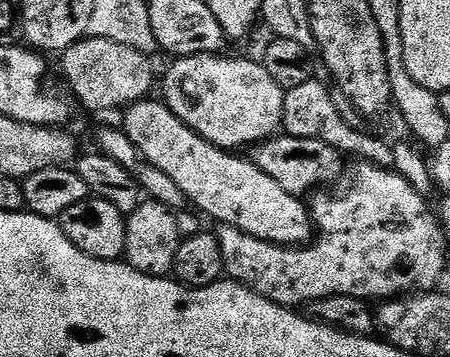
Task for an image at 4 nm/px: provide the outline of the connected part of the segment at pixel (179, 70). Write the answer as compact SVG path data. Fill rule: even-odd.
M198 53L192 57L181 57L172 60L167 74L162 74L162 100L193 131L197 131L209 143L219 149L228 151L243 151L243 148L254 147L276 136L283 123L283 94L284 90L269 75L269 71L258 60L242 61L239 57L227 57L217 53Z

